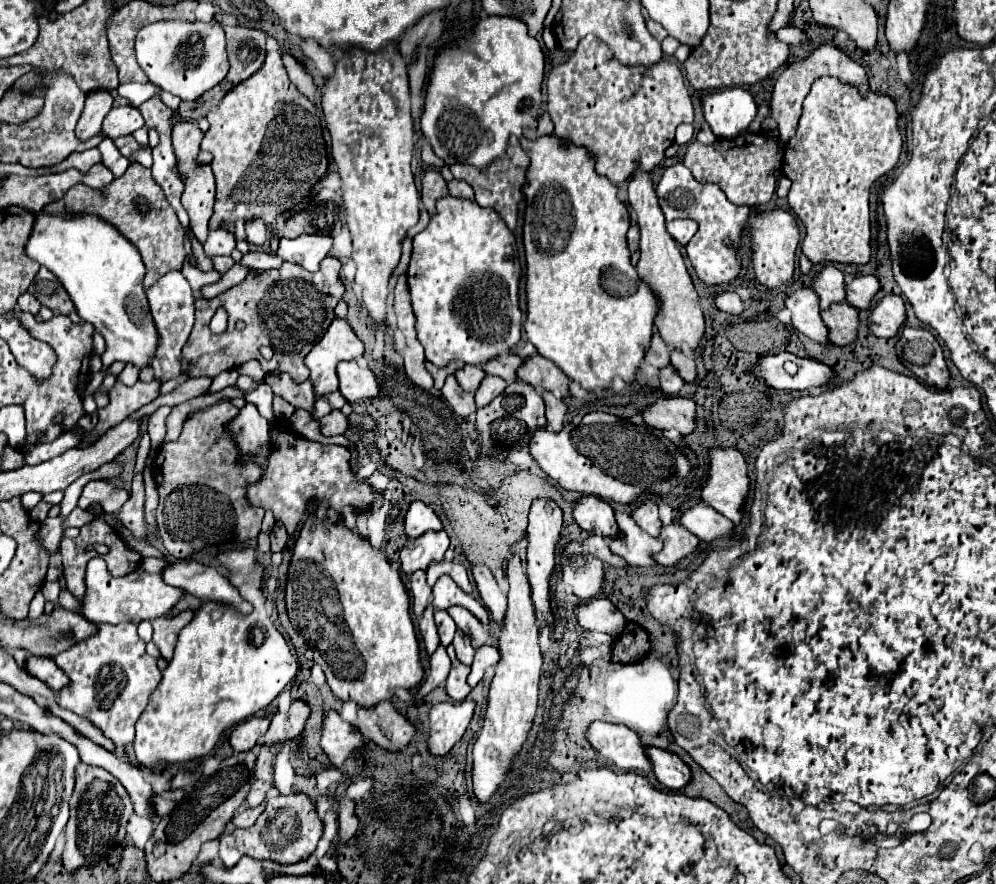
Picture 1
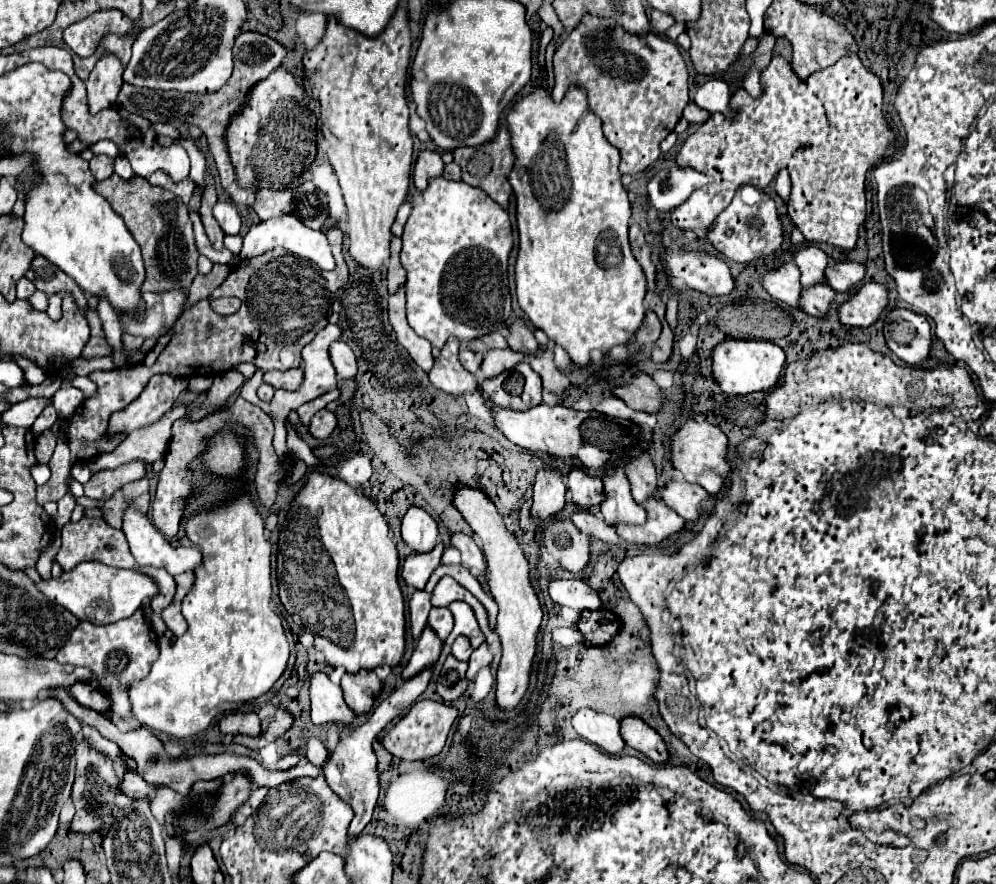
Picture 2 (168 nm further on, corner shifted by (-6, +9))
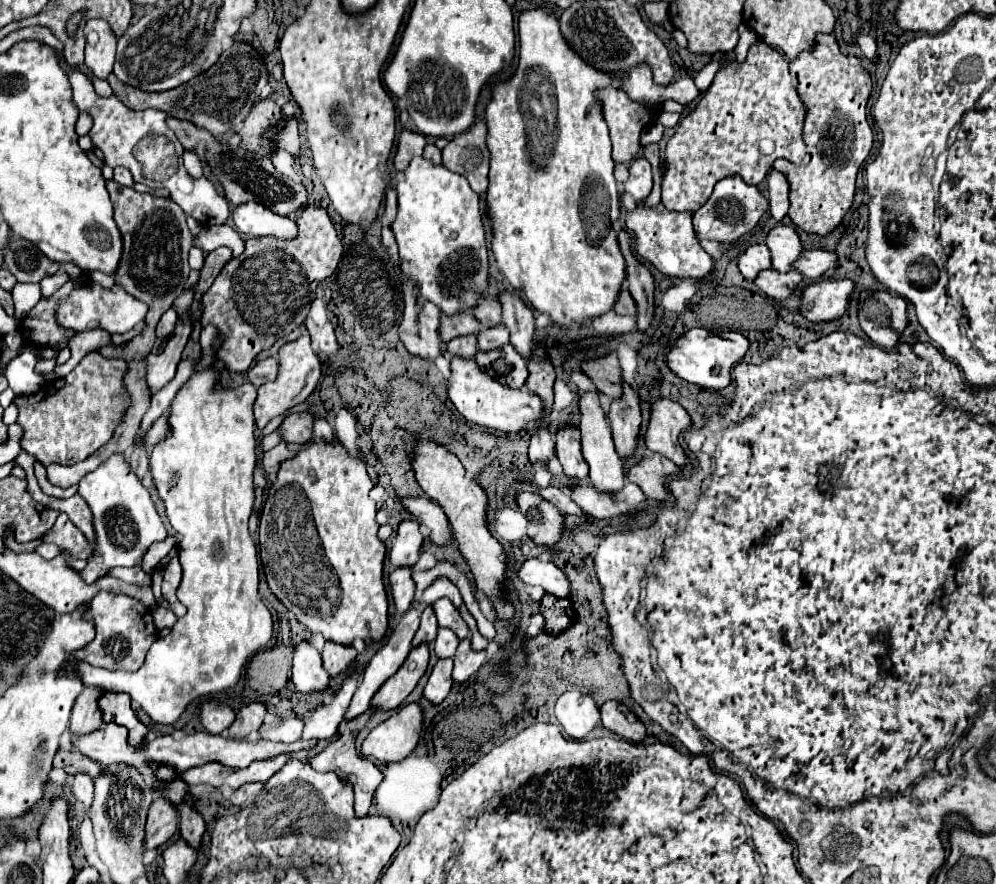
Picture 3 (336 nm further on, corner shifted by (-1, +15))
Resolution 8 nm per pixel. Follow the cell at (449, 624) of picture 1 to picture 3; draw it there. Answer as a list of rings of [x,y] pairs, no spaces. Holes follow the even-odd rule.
[[[427,607],[421,615],[421,625],[419,631],[413,637],[413,647],[419,647],[421,643],[431,643],[437,637],[437,621],[435,621],[435,613],[431,607]]]

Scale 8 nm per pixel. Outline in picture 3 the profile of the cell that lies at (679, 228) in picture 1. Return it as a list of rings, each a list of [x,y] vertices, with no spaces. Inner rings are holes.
[[[753,43],[749,55],[743,63],[725,61],[715,73],[711,87],[701,95],[695,109],[681,117],[673,137],[665,149],[667,173],[663,177],[663,205],[673,211],[697,211],[699,205],[707,201],[715,183],[727,175],[741,175],[747,185],[757,185],[769,171],[775,159],[787,159],[791,163],[799,161],[805,153],[805,143],[801,137],[805,107],[791,83],[787,61],[769,45]]]

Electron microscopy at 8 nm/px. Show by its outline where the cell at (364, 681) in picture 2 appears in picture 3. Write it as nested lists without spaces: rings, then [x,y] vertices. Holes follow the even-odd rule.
[[[327,641],[323,651],[321,651],[323,667],[327,669],[327,673],[331,677],[347,671],[355,663],[355,655],[357,655],[355,647],[351,647],[351,645],[335,645],[331,641]]]

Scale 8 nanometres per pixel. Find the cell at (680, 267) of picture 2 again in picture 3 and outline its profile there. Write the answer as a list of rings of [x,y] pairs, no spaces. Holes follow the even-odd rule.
[[[645,201],[637,203],[637,209],[631,211],[625,219],[627,231],[633,235],[635,253],[651,263],[657,271],[667,277],[705,277],[713,269],[713,259],[703,251],[699,239],[691,225],[693,213],[679,213],[665,209],[663,203],[655,207],[647,207]]]

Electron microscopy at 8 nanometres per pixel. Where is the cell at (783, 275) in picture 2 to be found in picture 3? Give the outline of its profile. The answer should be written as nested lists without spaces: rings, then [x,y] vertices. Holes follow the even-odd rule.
[[[749,245],[739,257],[737,257],[737,267],[741,271],[741,275],[749,281],[753,281],[759,271],[769,269],[771,267],[771,253],[765,245]]]

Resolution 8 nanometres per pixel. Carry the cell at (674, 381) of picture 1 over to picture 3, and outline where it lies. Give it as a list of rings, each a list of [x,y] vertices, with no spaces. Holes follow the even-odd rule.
[[[627,231],[619,233],[619,249],[625,257],[625,273],[627,273],[625,279],[629,285],[629,293],[635,299],[635,307],[637,307],[637,325],[641,331],[645,331],[653,321],[653,309],[655,309],[653,307],[653,291],[655,291],[653,275],[649,267],[635,257]]]

